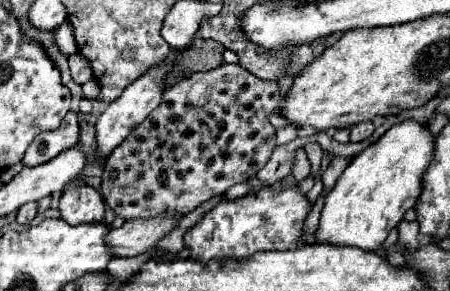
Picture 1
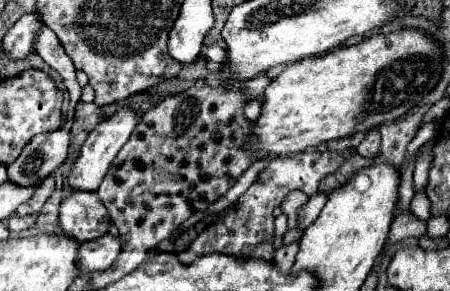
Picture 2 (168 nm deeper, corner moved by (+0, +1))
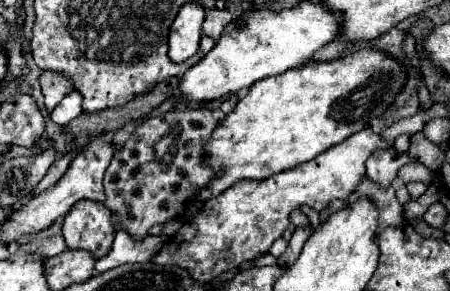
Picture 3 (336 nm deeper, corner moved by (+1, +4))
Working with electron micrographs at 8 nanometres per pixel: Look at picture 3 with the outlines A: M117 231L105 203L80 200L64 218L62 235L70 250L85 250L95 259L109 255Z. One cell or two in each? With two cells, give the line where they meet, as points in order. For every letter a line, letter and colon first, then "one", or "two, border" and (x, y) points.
A: one

